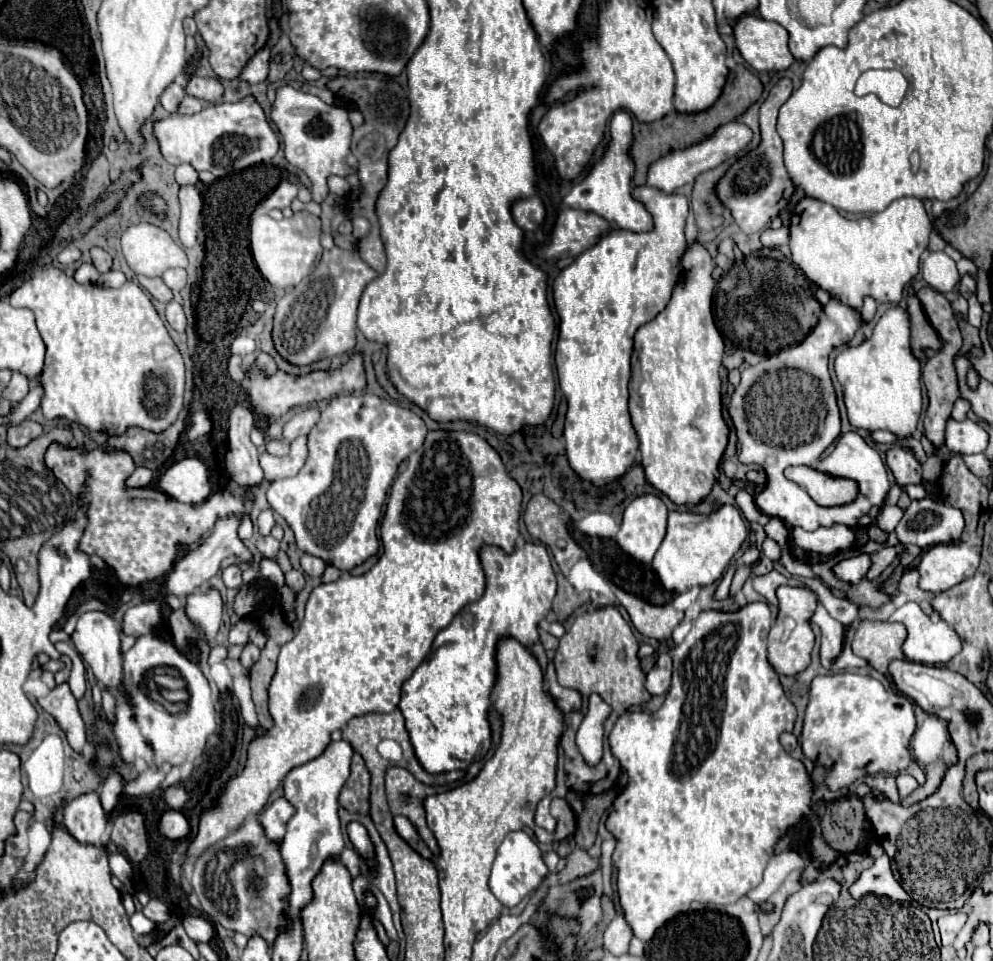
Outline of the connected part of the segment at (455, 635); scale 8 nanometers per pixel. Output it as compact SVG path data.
M527 541L521 549L515 547L513 553L505 553L501 547L483 545L479 551L479 559L485 571L487 587L481 599L465 605L451 621L447 629L443 629L433 645L425 661L417 667L409 681L403 683L399 709L405 717L405 725L415 749L419 763L429 773L445 773L455 769L467 769L475 759L481 759L491 747L491 729L487 721L489 695L495 681L495 645L501 635L511 635L523 645L533 645L537 635L537 623L551 609L551 601L555 597L555 573L551 567L551 559L547 549L541 543Z

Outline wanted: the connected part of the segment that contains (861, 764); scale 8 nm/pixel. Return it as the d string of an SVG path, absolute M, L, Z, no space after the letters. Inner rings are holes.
M859 673L819 675L813 679L809 691L809 703L801 733L801 749L805 757L809 757L815 765L827 771L825 781L829 789L839 791L843 787L849 787L853 781L857 781L863 775L877 775L877 773L899 775L901 771L905 771L907 765L911 763L909 741L913 737L913 731L915 731L913 705L905 695L895 691L885 691L885 687L869 675L859 675Z

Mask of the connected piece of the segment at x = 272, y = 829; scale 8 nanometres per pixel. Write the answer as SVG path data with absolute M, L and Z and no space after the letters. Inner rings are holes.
M277 797L263 813L259 813L259 821L271 841L283 841L281 837L285 833L285 825L293 813L295 807L285 797Z

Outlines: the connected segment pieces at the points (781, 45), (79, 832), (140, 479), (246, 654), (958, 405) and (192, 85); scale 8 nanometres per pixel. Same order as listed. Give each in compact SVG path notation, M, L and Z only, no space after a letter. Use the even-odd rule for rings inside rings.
M743 15L733 27L735 47L757 71L785 71L793 63L787 47L787 31L757 15Z
M83 793L63 809L63 825L83 843L103 843L109 829L107 813L99 801L99 793Z
M137 467L127 481L127 487L147 487L151 485L151 481L153 481L153 471L149 467Z
M249 643L249 645L245 645L245 649L243 649L243 653L241 653L241 657L239 657L239 661L241 661L241 665L245 667L245 669L251 669L253 667L253 663L259 659L259 649L253 645L253 643Z
M959 397L959 399L955 401L955 407L953 407L953 413L951 413L951 417L953 417L953 419L957 419L957 421L963 421L969 409L971 409L969 401L967 401L967 399L963 399L963 397Z
M193 75L189 81L187 81L187 87L185 87L185 93L187 95L193 95L201 101L217 101L223 93L223 87L217 79L205 79L205 77L197 77Z

